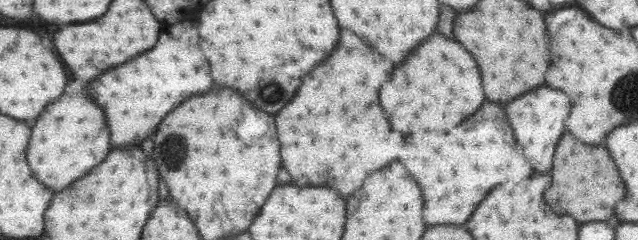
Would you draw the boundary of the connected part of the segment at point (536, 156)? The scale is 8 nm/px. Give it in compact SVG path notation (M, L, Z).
M540 87L532 93L524 93L524 97L516 97L516 101L508 103L508 121L516 125L516 137L520 137L520 145L524 145L524 153L528 153L528 161L536 165L536 171L548 171L552 167L552 155L564 133L564 119L570 113L572 105L568 95Z

